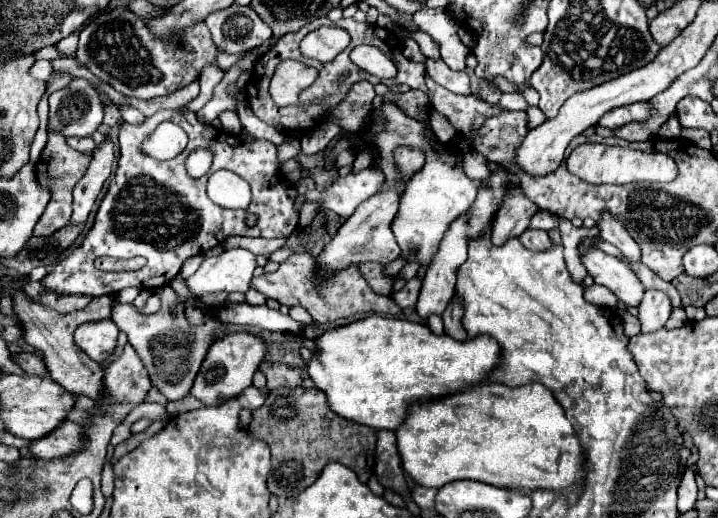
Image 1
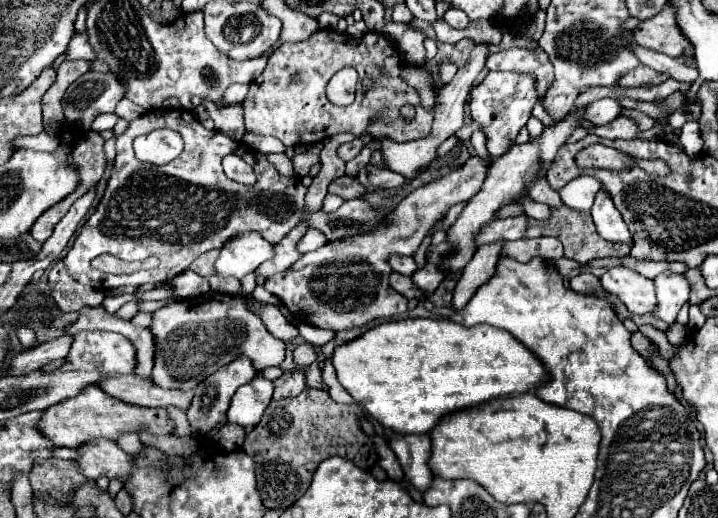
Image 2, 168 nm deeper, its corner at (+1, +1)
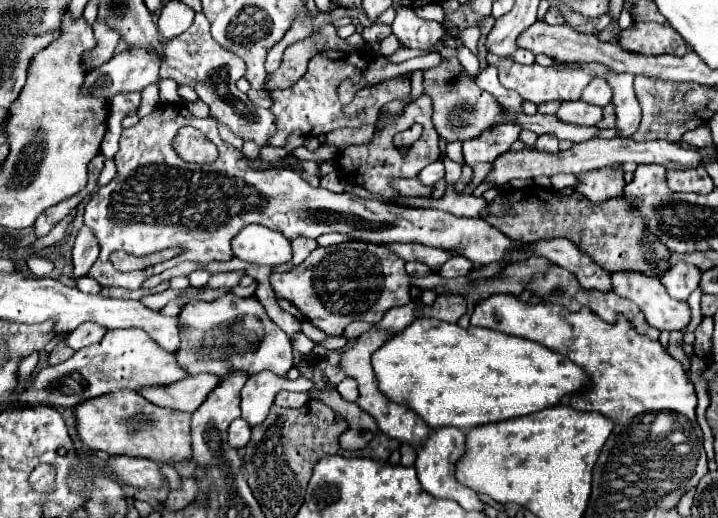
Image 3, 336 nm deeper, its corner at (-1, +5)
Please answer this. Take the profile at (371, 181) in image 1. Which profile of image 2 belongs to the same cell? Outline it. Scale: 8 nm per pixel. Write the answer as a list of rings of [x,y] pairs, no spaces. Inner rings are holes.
[[[368,165],[360,175],[358,175],[362,185],[372,185],[372,187],[382,187],[382,189],[396,189],[402,187],[406,183],[406,177],[402,177],[400,173],[392,173],[390,169],[380,169],[374,165]]]

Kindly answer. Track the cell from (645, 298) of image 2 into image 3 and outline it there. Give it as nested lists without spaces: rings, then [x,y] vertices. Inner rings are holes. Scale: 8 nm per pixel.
[[[620,271],[612,273],[612,291],[634,301],[640,311],[644,313],[648,325],[660,329],[660,331],[672,331],[672,329],[684,329],[690,323],[690,307],[686,301],[676,301],[668,295],[666,287],[660,283],[658,277],[648,277],[638,271]]]

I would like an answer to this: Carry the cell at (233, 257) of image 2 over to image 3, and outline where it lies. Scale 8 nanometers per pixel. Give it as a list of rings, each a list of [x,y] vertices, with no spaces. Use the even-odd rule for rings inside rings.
[[[246,225],[232,239],[232,255],[256,265],[280,265],[292,259],[290,239],[264,225]]]

